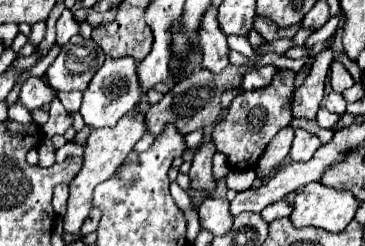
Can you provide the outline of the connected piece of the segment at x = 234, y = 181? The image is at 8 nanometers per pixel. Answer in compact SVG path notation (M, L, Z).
M248 168L248 170L232 170L228 176L226 176L226 186L234 192L242 192L242 190L248 190L252 186L256 179L254 169Z

